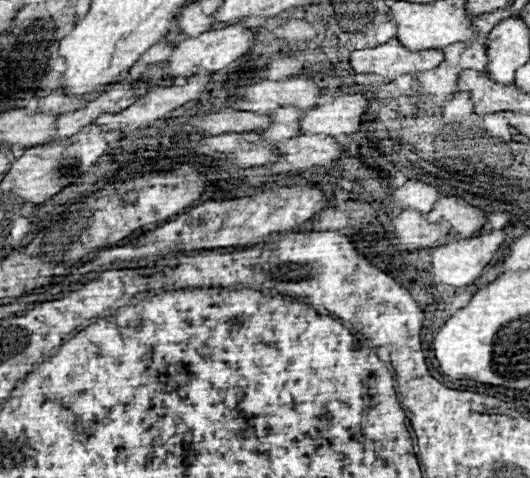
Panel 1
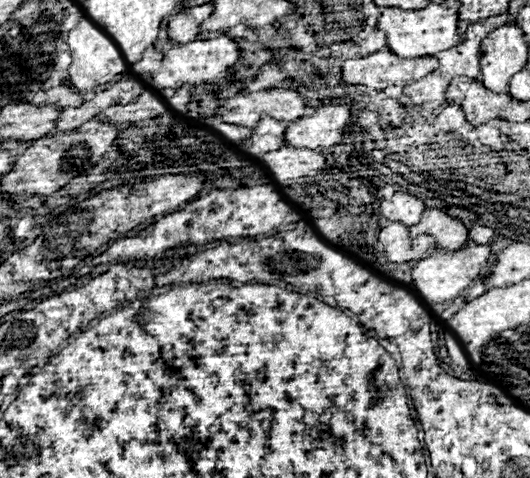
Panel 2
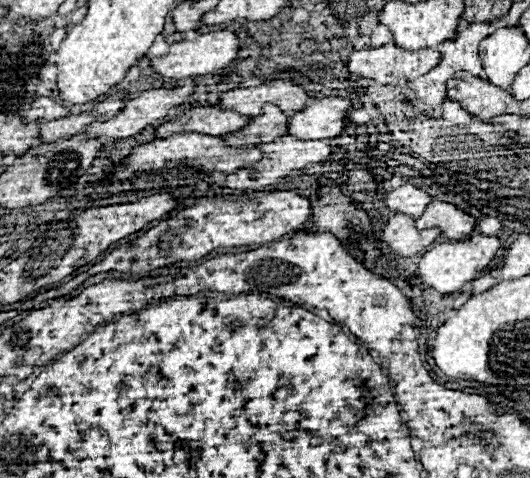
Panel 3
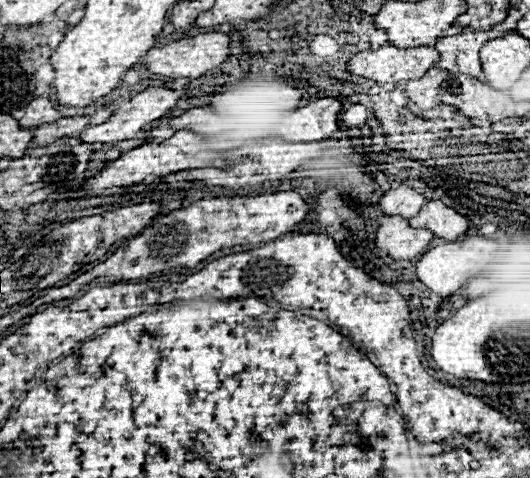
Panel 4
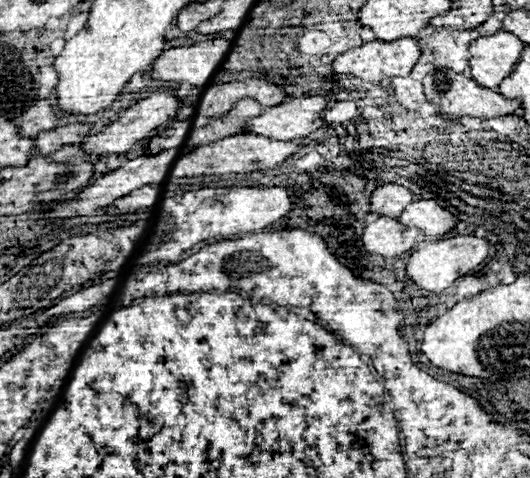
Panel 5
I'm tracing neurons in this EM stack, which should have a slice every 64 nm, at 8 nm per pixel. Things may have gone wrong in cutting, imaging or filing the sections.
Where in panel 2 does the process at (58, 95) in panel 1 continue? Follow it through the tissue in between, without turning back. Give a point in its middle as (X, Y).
(64, 97)

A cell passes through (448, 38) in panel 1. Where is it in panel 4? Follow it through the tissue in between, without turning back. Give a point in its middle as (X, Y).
(410, 25)

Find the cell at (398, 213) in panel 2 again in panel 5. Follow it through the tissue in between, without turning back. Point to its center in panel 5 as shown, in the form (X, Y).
(390, 200)

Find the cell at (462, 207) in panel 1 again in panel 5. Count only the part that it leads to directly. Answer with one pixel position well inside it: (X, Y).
(431, 220)

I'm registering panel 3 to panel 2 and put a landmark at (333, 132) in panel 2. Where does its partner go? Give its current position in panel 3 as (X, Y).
(343, 121)

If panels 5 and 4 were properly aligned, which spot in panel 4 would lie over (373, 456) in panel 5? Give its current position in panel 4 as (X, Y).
(381, 460)

